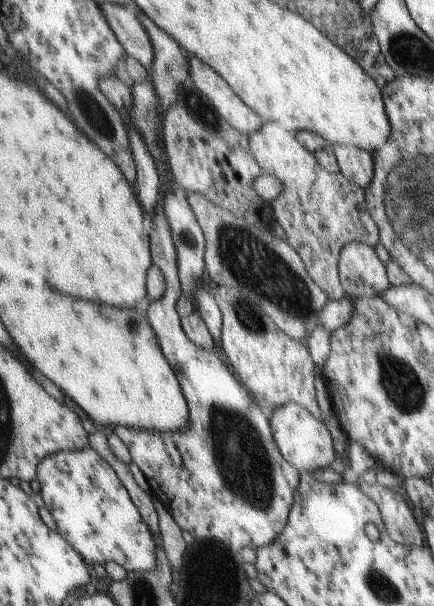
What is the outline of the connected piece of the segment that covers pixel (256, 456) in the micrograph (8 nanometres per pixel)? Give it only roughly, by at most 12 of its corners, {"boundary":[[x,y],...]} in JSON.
{"boundary":[[165,292],[148,325],[188,397],[177,432],[116,426],[150,493],[194,540],[258,551],[286,527],[298,473],[268,419]]}

